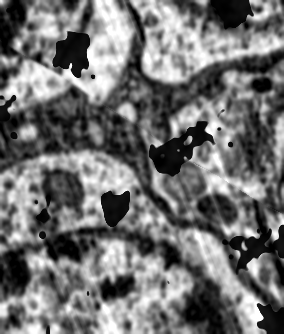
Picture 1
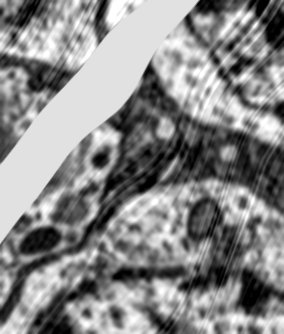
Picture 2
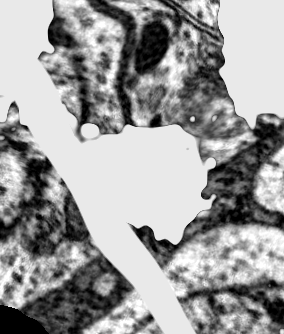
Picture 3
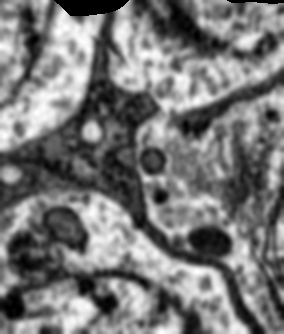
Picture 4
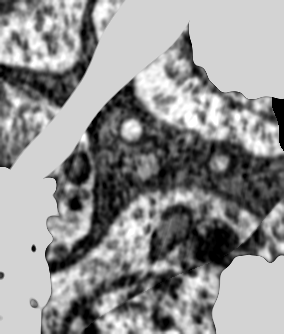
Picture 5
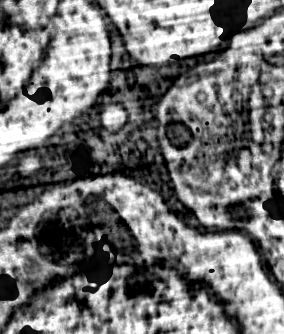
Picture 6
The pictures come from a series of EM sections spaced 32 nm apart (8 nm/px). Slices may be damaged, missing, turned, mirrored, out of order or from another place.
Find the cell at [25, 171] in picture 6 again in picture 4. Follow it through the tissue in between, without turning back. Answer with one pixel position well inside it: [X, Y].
[9, 175]

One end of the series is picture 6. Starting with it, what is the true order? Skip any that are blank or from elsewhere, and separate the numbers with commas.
6, 5, 4, 3, 2, 1

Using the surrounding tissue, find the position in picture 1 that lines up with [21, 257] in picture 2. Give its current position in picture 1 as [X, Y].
[235, 225]

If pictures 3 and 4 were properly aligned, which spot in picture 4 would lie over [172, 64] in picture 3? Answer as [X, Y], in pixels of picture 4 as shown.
[205, 212]

